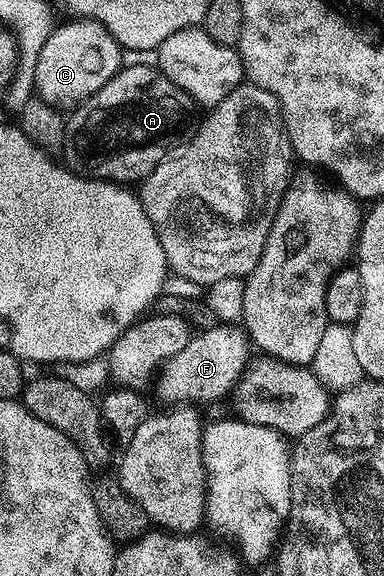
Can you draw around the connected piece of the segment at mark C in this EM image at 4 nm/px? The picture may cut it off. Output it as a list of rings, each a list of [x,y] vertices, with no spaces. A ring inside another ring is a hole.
[[[69,19],[66,22],[66,25],[58,24],[47,43],[43,43],[43,51],[39,51],[39,59],[35,63],[33,84],[36,96],[62,111],[72,110],[95,95],[103,83],[123,68],[121,44],[109,34],[107,27],[98,21],[84,19]]]

